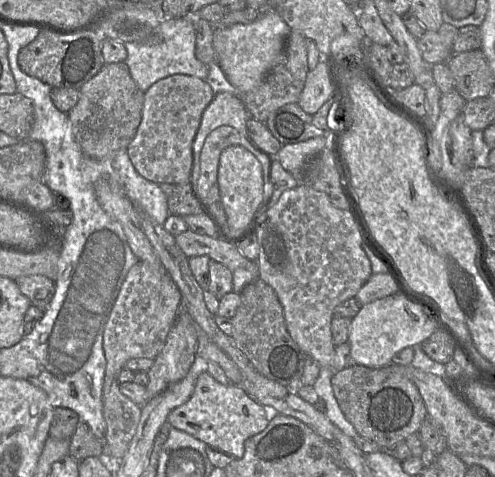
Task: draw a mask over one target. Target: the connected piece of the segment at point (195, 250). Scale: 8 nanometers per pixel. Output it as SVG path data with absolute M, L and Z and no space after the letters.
M187 230L175 236L175 241L187 258L208 256L211 261L221 263L232 272L250 263L241 254L238 245L227 243L216 236L200 235Z

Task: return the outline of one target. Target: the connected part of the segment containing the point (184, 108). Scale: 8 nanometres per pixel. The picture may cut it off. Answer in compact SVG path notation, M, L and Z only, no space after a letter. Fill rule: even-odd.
M175 74L163 78L144 92L142 118L127 147L136 171L157 185L188 185L192 173L193 141L202 114L214 98L209 84L195 76Z

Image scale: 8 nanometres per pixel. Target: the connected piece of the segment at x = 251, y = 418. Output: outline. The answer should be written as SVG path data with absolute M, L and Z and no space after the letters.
M203 371L197 378L190 399L169 413L167 424L186 432L207 446L231 455L236 460L245 453L245 441L261 433L270 419L270 410L253 399L242 386L220 384Z

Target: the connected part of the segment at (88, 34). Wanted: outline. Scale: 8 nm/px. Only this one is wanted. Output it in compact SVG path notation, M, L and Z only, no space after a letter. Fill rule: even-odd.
M83 24L72 30L54 30L50 27L39 29L37 37L18 53L18 65L27 75L38 78L52 88L79 90L104 65L101 53L103 37L89 24Z

